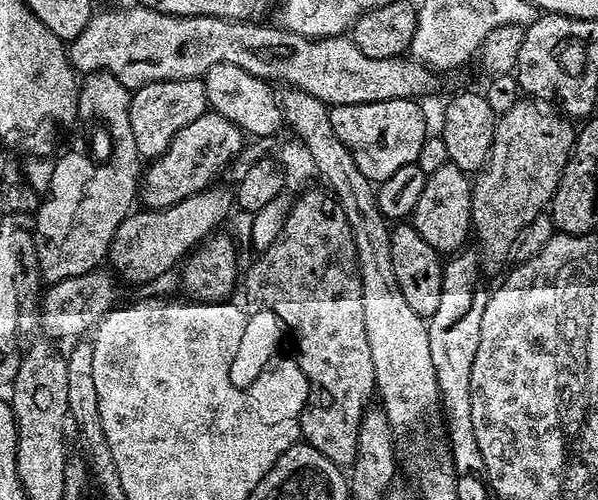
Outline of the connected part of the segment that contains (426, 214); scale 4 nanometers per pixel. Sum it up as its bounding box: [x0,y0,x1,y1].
[411,162,473,253]

